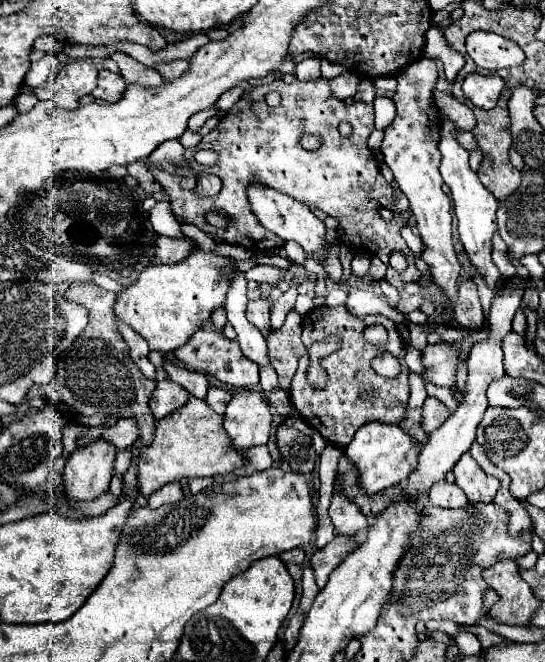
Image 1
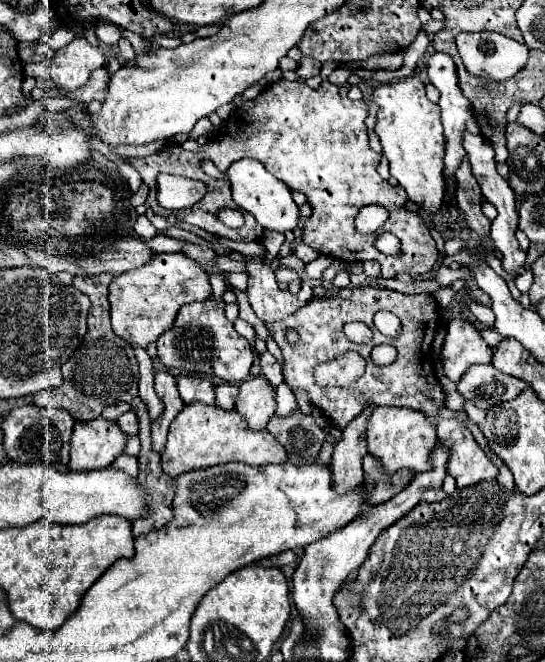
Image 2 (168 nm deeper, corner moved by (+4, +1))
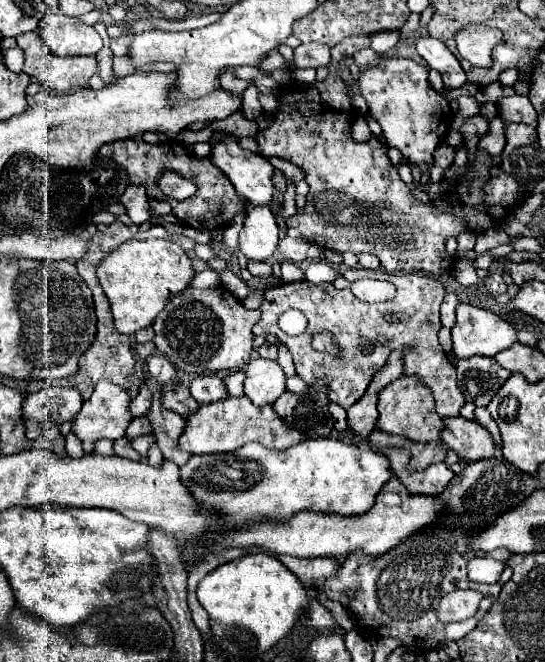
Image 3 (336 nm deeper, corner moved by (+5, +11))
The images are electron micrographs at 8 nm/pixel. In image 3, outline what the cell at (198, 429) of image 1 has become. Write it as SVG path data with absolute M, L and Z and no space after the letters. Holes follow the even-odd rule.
M224 398L214 404L200 406L192 416L186 418L186 430L178 440L178 446L192 454L216 454L216 452L234 452L248 442L258 442L270 450L286 450L306 436L290 428L286 420L282 420L272 406L254 406L250 398Z

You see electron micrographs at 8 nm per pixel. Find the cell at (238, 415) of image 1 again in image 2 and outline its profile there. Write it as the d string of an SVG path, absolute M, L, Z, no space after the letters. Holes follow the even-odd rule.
M249 378L239 386L235 412L249 430L263 430L275 414L275 392L265 378Z

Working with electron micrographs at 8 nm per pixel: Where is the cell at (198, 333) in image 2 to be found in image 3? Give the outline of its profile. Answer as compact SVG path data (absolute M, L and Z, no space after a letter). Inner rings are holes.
M224 286L208 288L208 290L186 290L182 296L174 296L170 304L158 314L158 320L154 320L152 328L156 332L154 344L158 352L162 352L178 370L194 376L212 374L218 370L234 370L242 368L250 360L252 352L252 326L260 320L258 310L246 310L238 298L234 298Z

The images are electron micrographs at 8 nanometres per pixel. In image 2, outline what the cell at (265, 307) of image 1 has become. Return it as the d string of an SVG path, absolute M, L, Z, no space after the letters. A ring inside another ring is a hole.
M259 258L247 260L247 274L249 274L247 288L249 304L257 318L263 320L265 324L291 316L295 310L299 310L313 298L311 286L307 283L302 283L300 292L295 295L288 290L281 290L273 270L269 266L263 266Z

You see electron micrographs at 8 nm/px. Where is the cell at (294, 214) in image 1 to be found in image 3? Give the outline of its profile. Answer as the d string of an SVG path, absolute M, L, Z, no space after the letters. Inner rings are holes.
M224 136L220 142L216 142L210 150L210 160L214 166L218 166L234 184L236 194L240 198L246 198L252 206L270 206L272 198L274 198L274 184L272 184L272 176L274 176L274 168L272 164L262 156L262 154L254 154L250 150L240 148L238 140L234 136Z

